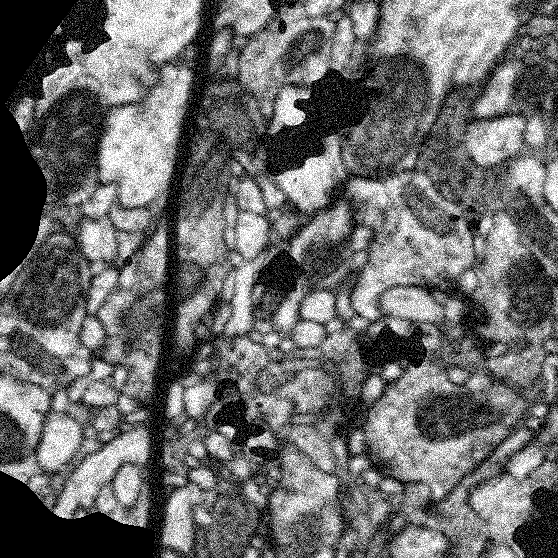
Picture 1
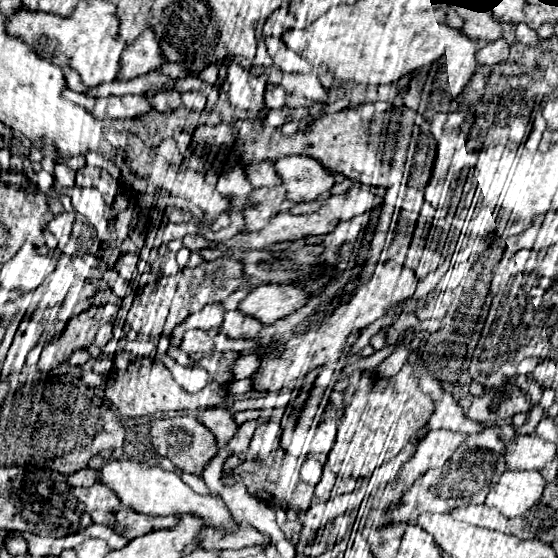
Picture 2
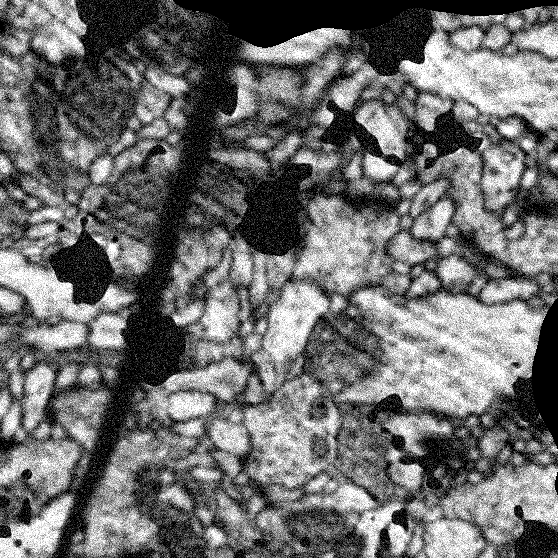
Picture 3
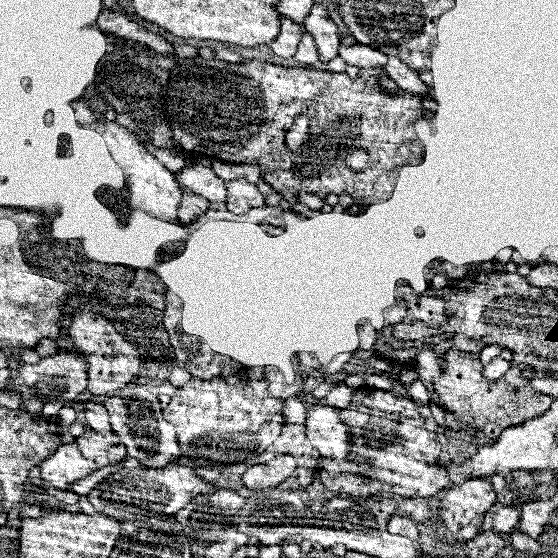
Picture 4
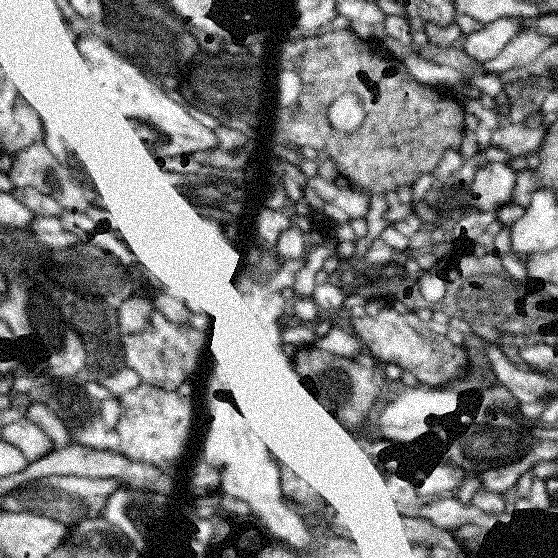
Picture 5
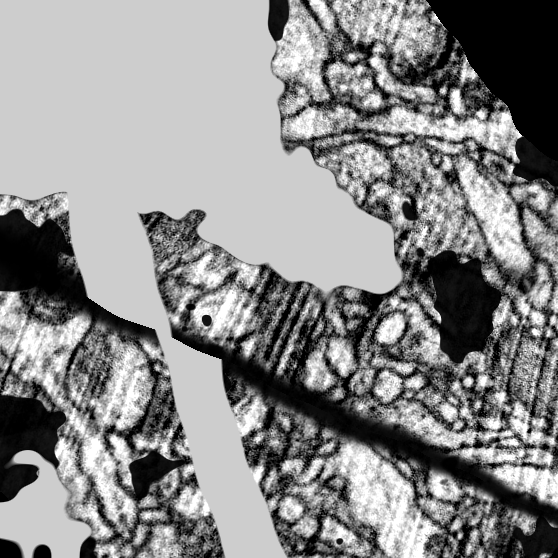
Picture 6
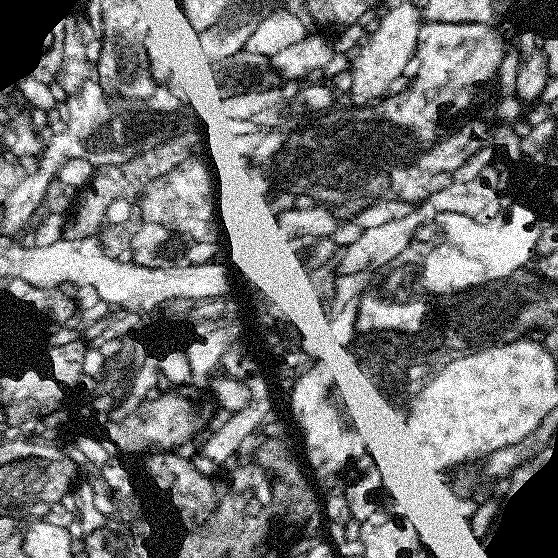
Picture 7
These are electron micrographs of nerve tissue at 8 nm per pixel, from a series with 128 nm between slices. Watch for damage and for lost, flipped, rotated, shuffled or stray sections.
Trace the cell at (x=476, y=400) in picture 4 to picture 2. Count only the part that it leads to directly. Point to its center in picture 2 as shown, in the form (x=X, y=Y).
(x=147, y=386)

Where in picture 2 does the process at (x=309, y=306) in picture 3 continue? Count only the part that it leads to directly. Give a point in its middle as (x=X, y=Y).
(x=492, y=196)

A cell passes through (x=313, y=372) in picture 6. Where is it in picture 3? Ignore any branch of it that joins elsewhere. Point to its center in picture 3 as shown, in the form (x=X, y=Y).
(x=192, y=405)

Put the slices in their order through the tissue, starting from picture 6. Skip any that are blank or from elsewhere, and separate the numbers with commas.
6, 2, 7, 5, 4, 1, 3

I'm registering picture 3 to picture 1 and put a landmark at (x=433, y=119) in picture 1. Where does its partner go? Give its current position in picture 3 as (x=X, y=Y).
(x=372, y=397)

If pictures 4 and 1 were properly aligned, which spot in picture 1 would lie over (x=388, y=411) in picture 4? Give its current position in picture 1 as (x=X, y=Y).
(x=395, y=425)

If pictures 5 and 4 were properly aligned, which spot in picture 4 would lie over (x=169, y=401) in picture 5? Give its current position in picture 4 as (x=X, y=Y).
(x=214, y=382)

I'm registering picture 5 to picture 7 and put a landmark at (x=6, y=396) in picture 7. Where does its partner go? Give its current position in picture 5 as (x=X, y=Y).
(x=423, y=354)

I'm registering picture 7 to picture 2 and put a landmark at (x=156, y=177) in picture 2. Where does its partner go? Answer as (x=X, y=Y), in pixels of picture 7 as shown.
(x=238, y=542)

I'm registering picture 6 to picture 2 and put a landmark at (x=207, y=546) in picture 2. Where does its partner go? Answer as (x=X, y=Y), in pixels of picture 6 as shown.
(x=522, y=185)

